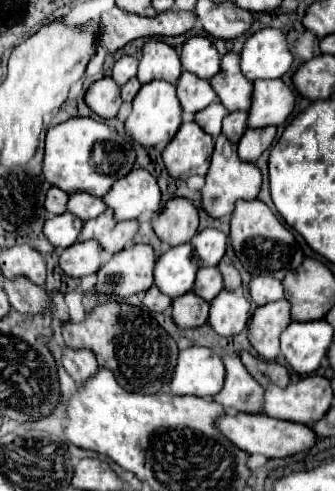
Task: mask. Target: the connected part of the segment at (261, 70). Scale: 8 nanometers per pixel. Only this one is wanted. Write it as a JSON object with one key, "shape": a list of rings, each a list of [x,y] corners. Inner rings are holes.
{"shape":[[[263,28],[247,38],[241,52],[241,70],[249,80],[281,78],[289,72],[293,54],[279,28]]]}

